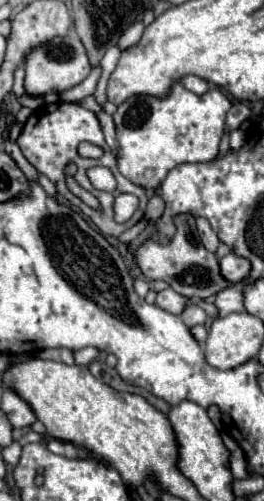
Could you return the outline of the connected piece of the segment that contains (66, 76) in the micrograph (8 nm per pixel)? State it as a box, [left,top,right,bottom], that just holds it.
[25,33,91,97]

